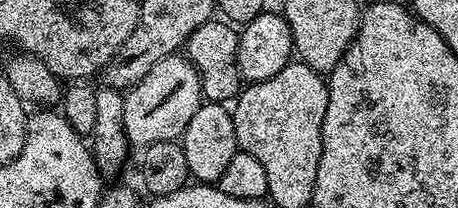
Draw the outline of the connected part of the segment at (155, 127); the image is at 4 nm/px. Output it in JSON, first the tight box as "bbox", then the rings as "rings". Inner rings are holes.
{"bbox":[124,54,202,146],"rings":[[[173,54],[154,62],[150,74],[127,89],[124,97],[124,130],[129,145],[147,146],[154,142],[179,141],[190,118],[202,103],[200,76],[184,54]]]}

